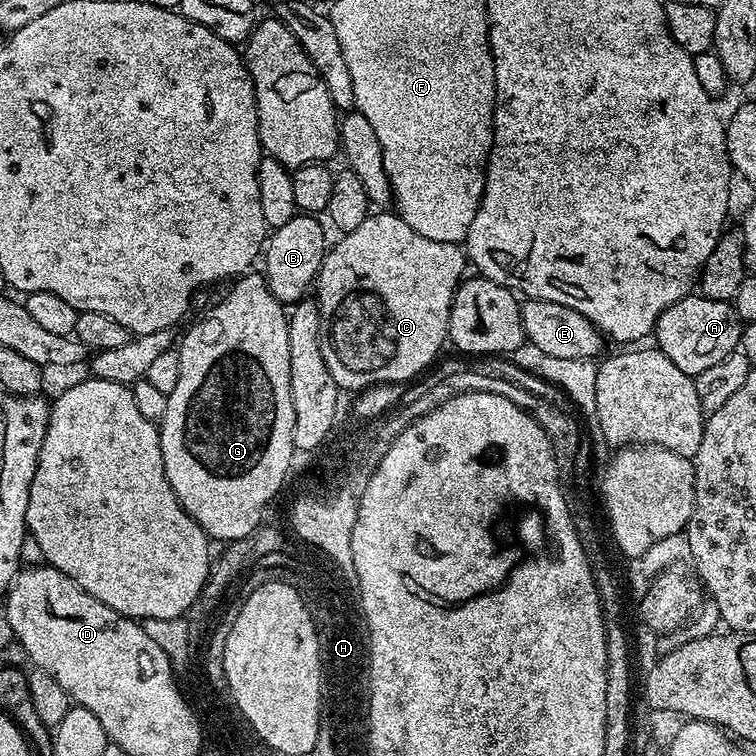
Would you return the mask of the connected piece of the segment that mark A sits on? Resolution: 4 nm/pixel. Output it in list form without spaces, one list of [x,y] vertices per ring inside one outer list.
[[[689,294],[674,302],[656,323],[655,347],[660,349],[682,374],[695,378],[710,366],[722,362],[740,348],[742,321],[735,307],[727,300],[711,300],[699,294]]]

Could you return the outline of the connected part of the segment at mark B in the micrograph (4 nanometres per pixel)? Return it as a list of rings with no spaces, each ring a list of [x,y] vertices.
[[[298,214],[286,226],[271,229],[262,249],[262,275],[274,298],[285,306],[295,306],[309,295],[326,255],[324,228],[312,214]]]

